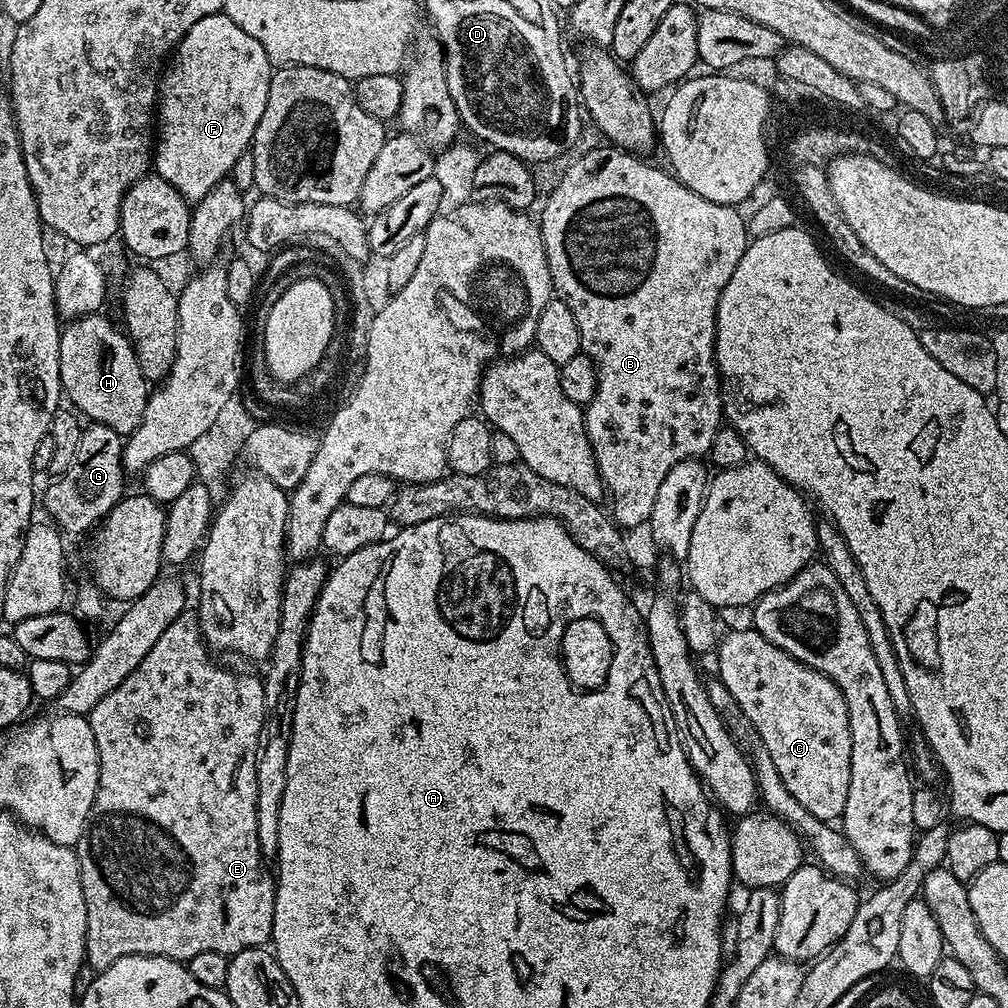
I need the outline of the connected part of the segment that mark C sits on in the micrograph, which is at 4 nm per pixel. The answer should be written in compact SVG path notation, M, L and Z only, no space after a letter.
M751 626L740 628L737 632L729 631L720 642L719 649L714 656L715 660L716 668L720 671L717 672L718 678L726 686L726 690L730 690L734 702L738 702L740 713L754 726L754 730L762 738L766 750L770 750L770 759L774 761L774 767L778 769L782 782L786 782L786 790L790 790L790 794L794 794L794 798L798 802L802 802L802 806L806 806L806 810L810 810L810 814L814 814L819 820L839 821L846 810L846 794L850 794L850 754L852 753L850 750L850 718L846 710L844 696L840 693L840 687L818 670L814 670L810 666L798 662L790 654L786 654L786 650L778 650L778 646L774 646L774 642L766 642L766 638L762 638L762 634L758 634L756 629Z

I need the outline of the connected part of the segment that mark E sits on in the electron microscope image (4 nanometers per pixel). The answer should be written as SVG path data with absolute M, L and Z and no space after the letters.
M186 610L182 614L178 614L178 618L174 618L174 622L170 622L170 626L166 626L162 638L158 638L158 642L154 642L154 650L150 650L150 654L146 654L146 658L142 658L142 662L138 662L138 670L134 670L134 674L130 674L130 678L126 678L126 682L122 682L122 686L118 686L118 690L110 690L110 694L106 694L106 698L102 698L102 702L98 702L98 706L94 706L94 710L87 715L90 730L94 730L94 742L98 746L100 777L98 778L96 797L92 803L92 813L88 815L88 827L85 828L84 836L79 844L75 845L75 849L82 874L82 894L86 898L84 958L87 967L92 967L93 973L105 972L110 966L114 966L114 962L118 962L118 958L126 958L127 956L164 956L168 960L187 962L190 958L194 958L194 954L203 954L205 950L214 950L218 954L231 958L247 948L259 948L267 945L272 939L276 882L273 873L269 869L268 872L264 869L266 857L260 853L258 844L258 782L256 781L256 751L260 745L260 731L264 729L264 681L259 675L251 676L248 672L231 672L230 669L215 664L211 655L213 656L213 653L204 643L204 635L200 632L199 615L195 611Z

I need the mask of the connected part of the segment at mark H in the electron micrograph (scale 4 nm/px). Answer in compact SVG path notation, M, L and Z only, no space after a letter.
M104 314L84 316L80 320L71 321L60 334L60 387L63 395L72 399L71 407L81 417L94 424L105 424L110 430L119 432L127 438L142 422L142 414L146 410L146 402L150 395L150 381L142 374L138 366L138 358L132 349L132 342L123 331L120 332L104 317Z

